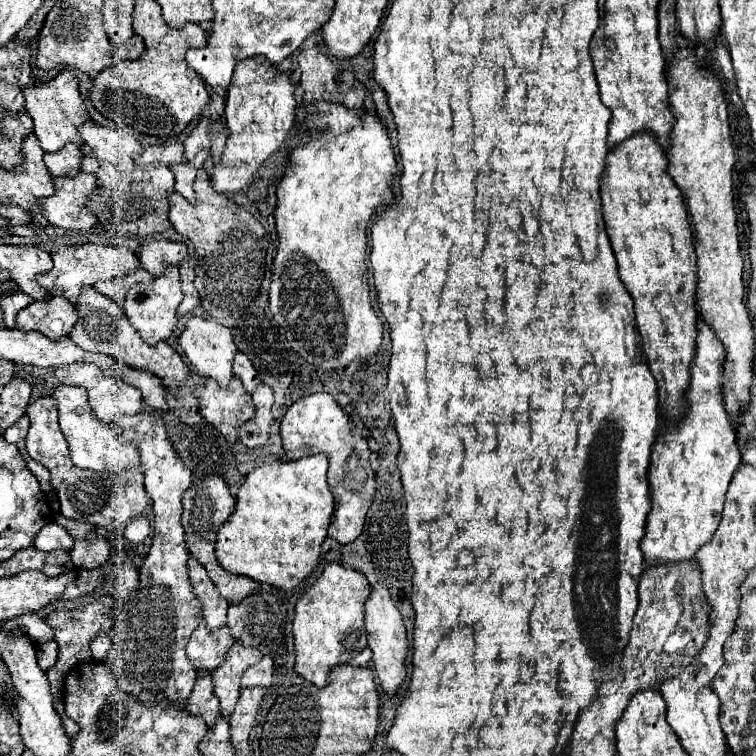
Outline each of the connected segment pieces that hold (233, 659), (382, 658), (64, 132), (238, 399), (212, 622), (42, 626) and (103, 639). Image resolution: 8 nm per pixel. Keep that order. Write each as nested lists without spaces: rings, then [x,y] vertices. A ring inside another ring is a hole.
[[[239,642],[227,650],[223,664],[213,672],[213,692],[221,700],[221,712],[229,718],[239,698],[239,680],[245,668],[261,660],[261,652],[253,646],[243,646]]]
[[[375,582],[373,592],[369,594],[367,602],[365,602],[365,628],[367,628],[367,640],[369,640],[369,648],[373,652],[373,668],[377,678],[381,680],[381,688],[385,694],[393,694],[401,688],[401,682],[405,680],[405,658],[407,658],[407,650],[409,650],[409,640],[405,636],[405,626],[403,626],[403,618],[397,610],[397,606],[391,602],[389,596],[389,588],[385,582]]]
[[[61,70],[51,80],[39,80],[35,84],[23,86],[23,96],[25,96],[25,112],[33,118],[33,134],[37,136],[45,152],[57,152],[67,142],[75,142],[79,148],[83,148],[77,126],[79,122],[89,118],[89,114],[81,100],[77,76],[73,70]]]
[[[237,376],[231,378],[227,388],[215,384],[215,380],[203,378],[195,388],[193,394],[199,400],[201,416],[213,424],[231,444],[237,442],[237,428],[245,420],[253,418],[255,406],[251,394],[243,388]]]
[[[197,562],[197,568],[191,568],[191,586],[193,586],[193,594],[199,600],[201,608],[203,608],[203,616],[207,620],[207,628],[209,630],[217,630],[225,624],[227,620],[227,600],[219,594],[219,590],[215,588],[215,584],[211,582],[211,578],[207,576],[205,568]]]
[[[23,614],[14,620],[3,623],[3,630],[13,630],[17,627],[25,628],[27,636],[35,644],[45,644],[45,642],[53,640],[53,628],[45,622],[45,618],[41,618],[37,614]]]
[[[103,632],[103,634],[97,634],[93,640],[91,640],[91,652],[93,652],[93,658],[95,660],[105,660],[107,658],[107,652],[111,648],[111,632]]]

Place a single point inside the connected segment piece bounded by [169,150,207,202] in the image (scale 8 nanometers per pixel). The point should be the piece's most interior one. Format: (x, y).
(184, 173)

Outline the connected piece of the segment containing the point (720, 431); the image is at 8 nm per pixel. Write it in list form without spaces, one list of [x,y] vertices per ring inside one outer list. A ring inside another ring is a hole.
[[[699,320],[697,352],[691,364],[691,384],[687,392],[687,416],[673,428],[659,432],[653,444],[651,466],[647,472],[651,488],[651,512],[645,524],[641,552],[647,566],[675,564],[693,560],[703,544],[715,534],[725,502],[727,486],[741,464],[735,432],[729,426],[721,396],[721,370],[725,350],[709,326]]]

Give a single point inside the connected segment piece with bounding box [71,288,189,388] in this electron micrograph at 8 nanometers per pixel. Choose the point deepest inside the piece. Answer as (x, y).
(102, 326)

